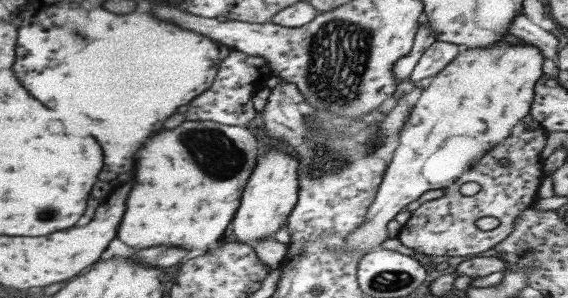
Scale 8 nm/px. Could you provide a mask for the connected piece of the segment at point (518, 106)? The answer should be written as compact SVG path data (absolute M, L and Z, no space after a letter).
M505 43L495 49L461 49L457 57L439 71L429 87L421 93L401 127L399 145L381 177L375 201L367 211L367 221L347 237L349 249L373 251L385 241L385 225L423 193L431 189L447 189L463 173L471 169L487 151L495 149L515 125L529 115L533 103L533 87L541 79L543 55L535 47L509 47Z

